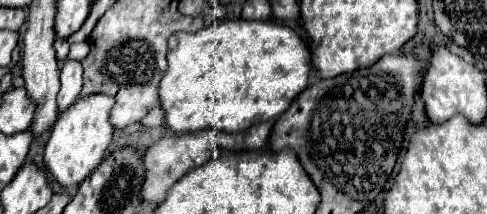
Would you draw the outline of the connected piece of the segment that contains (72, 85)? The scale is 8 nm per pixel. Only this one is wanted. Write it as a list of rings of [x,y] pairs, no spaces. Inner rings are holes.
[[[67,60],[61,68],[61,90],[57,94],[57,106],[59,112],[65,112],[77,98],[83,86],[83,68],[81,62]]]

